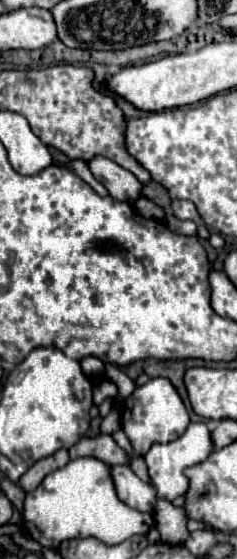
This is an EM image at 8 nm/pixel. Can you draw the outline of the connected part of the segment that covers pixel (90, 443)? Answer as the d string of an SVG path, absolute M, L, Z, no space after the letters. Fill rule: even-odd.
M101 434L101 436L93 436L93 438L81 438L71 450L71 460L79 458L79 456L93 456L99 458L111 466L115 464L129 464L131 456L115 444L115 440L109 434Z

